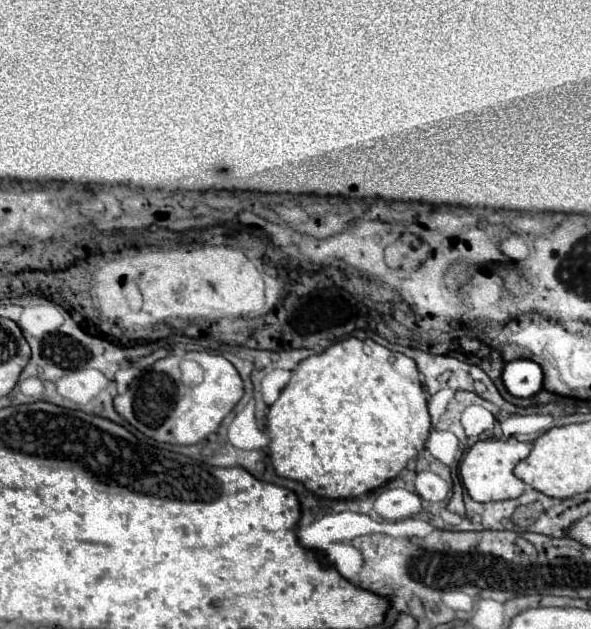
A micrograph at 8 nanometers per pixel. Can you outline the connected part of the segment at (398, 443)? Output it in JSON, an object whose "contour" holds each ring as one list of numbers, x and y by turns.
{"contour":[[350,337,342,343,334,343,320,355,304,359,292,371,290,383,282,389,278,401,270,405,266,417,270,457,280,477,300,481,308,491,320,497,358,497,394,479,406,463,424,449,432,423,418,381,416,363,402,353,396,355,394,363,390,363,390,355,392,353,386,347,372,339,360,341]]}

